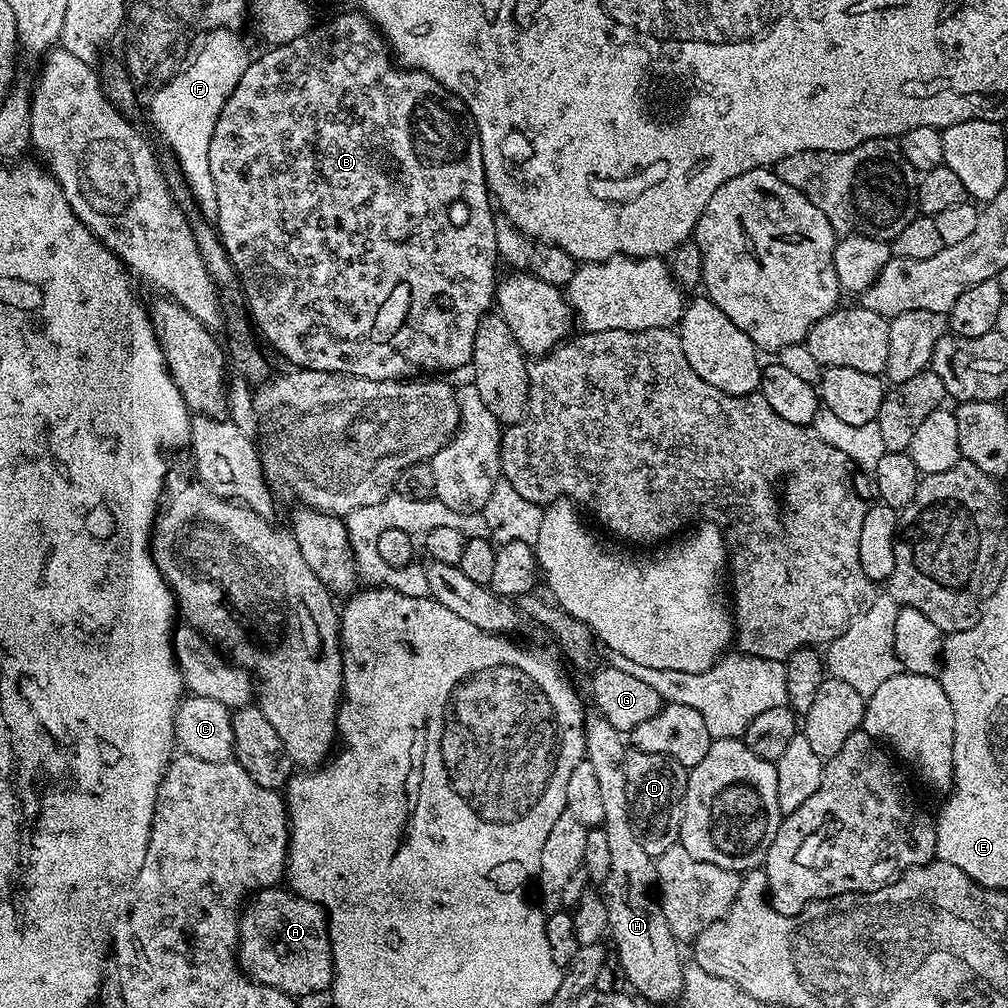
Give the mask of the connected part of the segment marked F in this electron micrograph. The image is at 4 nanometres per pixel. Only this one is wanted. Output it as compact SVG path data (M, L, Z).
M216 28L203 33L192 47L186 63L166 83L159 85L150 100L152 122L174 154L181 179L205 220L214 222L218 200L210 173L210 140L214 126L234 87L249 68L249 55L233 29Z

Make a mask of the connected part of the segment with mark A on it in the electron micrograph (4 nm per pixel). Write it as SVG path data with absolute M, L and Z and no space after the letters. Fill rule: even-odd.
M287 887L261 888L251 897L240 918L238 963L245 976L287 992L293 998L312 996L315 992L327 993L332 986L332 939L328 932L329 919L320 905L293 894Z

